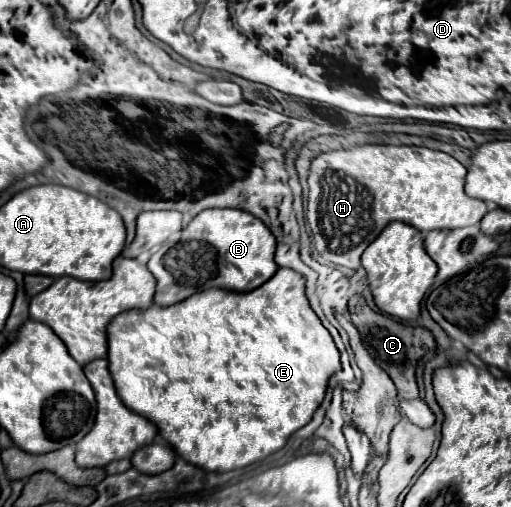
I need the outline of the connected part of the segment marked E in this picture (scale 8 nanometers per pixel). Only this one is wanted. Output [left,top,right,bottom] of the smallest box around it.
[108,267,342,473]

